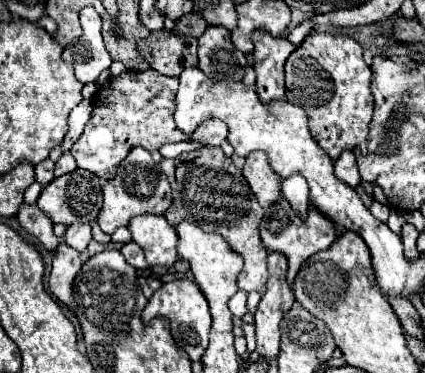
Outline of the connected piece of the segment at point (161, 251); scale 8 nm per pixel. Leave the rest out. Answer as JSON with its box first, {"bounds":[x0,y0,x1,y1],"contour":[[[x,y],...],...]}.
{"bounds":[129,215,177,267],"contour":[[[141,215],[129,221],[129,231],[133,241],[143,249],[149,265],[173,267],[177,261],[177,233],[165,221],[165,217],[157,215]]]}

